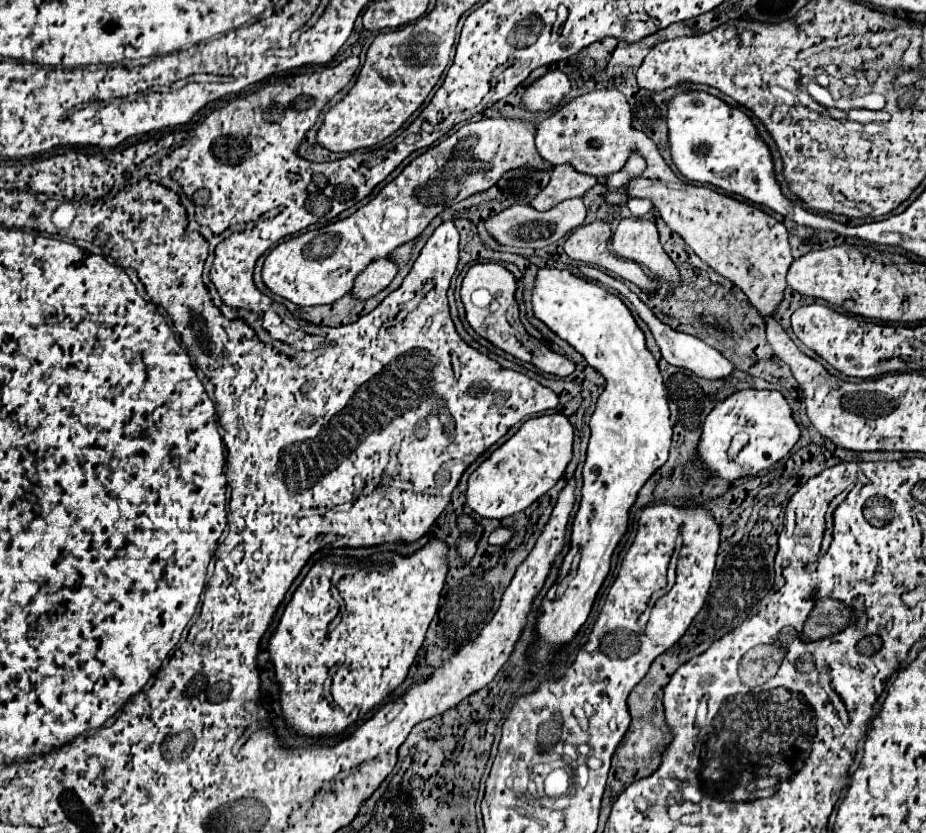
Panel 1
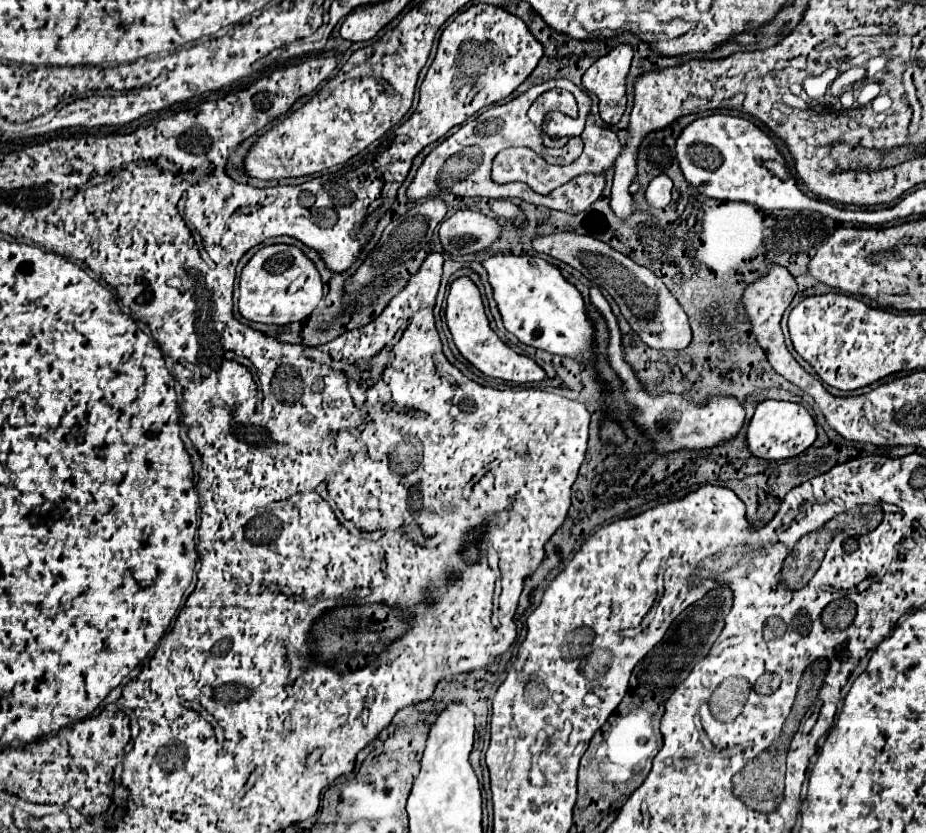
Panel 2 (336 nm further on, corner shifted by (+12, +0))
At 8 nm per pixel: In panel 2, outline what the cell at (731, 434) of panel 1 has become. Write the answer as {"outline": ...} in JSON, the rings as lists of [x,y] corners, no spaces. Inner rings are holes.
{"outline":[[[763,400],[755,406],[755,414],[749,422],[745,444],[747,450],[765,460],[785,460],[791,456],[801,454],[805,448],[809,448],[817,438],[817,428],[811,418],[811,414],[795,404],[795,402],[781,402],[781,400]]]}

